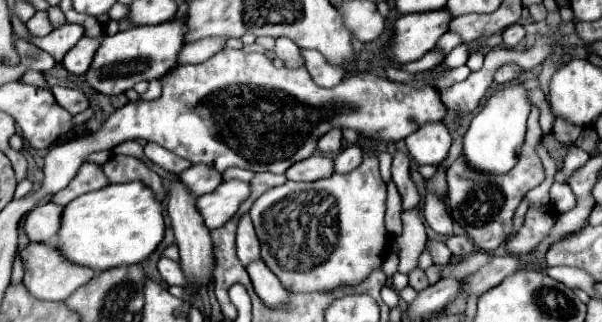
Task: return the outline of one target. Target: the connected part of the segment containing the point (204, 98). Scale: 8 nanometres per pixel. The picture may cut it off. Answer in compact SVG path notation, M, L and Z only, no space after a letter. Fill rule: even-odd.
M224 49L204 63L182 65L172 69L162 81L162 97L154 101L128 101L124 107L116 109L108 121L96 133L88 137L76 137L62 145L50 147L44 159L44 183L42 199L64 189L72 177L82 167L84 159L94 151L114 149L128 139L144 139L174 151L176 155L192 161L204 163L218 173L230 167L240 167L248 171L270 171L284 173L294 163L308 159L318 145L318 139L332 127L352 127L368 139L398 141L406 139L410 133L426 123L440 123L446 115L446 107L440 101L438 89L410 89L408 85L382 79L374 73L350 73L334 89L322 89L312 83L308 71L302 69L276 69L272 59L262 53L244 53L242 49Z

